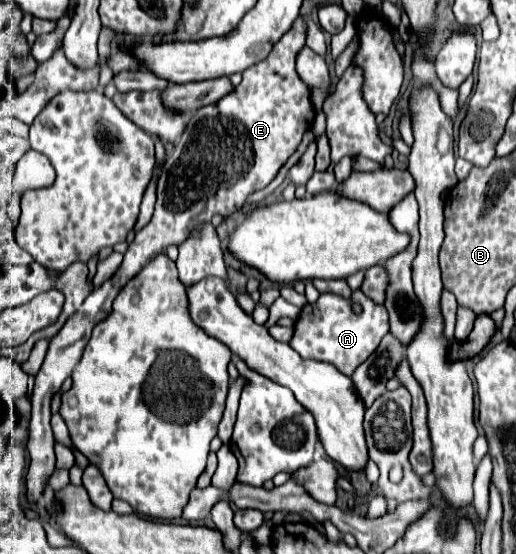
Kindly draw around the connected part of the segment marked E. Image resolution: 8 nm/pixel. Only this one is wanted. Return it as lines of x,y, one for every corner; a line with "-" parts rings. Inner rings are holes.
299,17
293,27
273,45
271,53
261,63
243,71
241,83
231,93
227,93
227,97
215,103
215,115
221,125
187,125
183,137
175,143
173,155
165,161
165,167
161,171
153,219
145,229
137,231
135,241
129,245
125,259
113,273
113,277
93,289
93,293
77,309
77,313
71,315
71,321
67,321
63,329
51,339
41,371
35,377
35,389
31,397
33,413
27,443
29,469
25,475
25,499
29,505
35,505
41,499
45,483
55,469
55,439
49,425
51,397
71,375
97,321
103,321
111,313
111,305
119,289
131,277
135,277
135,273
139,273
151,257
165,253
169,245
181,245
195,225
211,221
215,213
227,217
241,209
251,193
267,187
271,179
275,179
287,157
301,143
303,133
311,127
315,111
309,101
309,87
295,71
295,57
305,45
305,33
305,21

